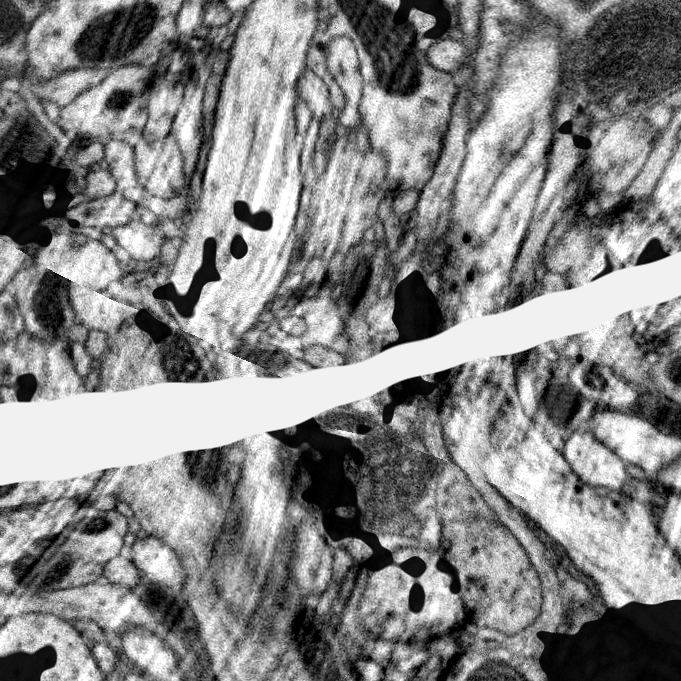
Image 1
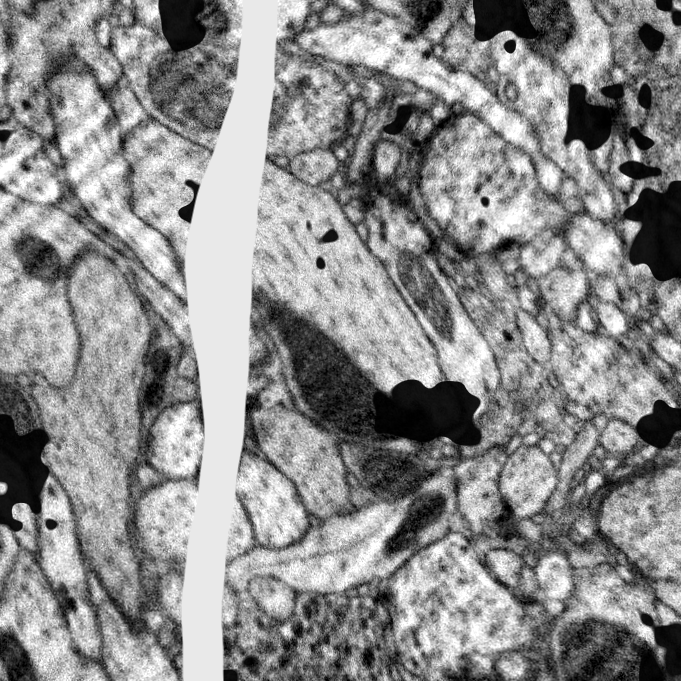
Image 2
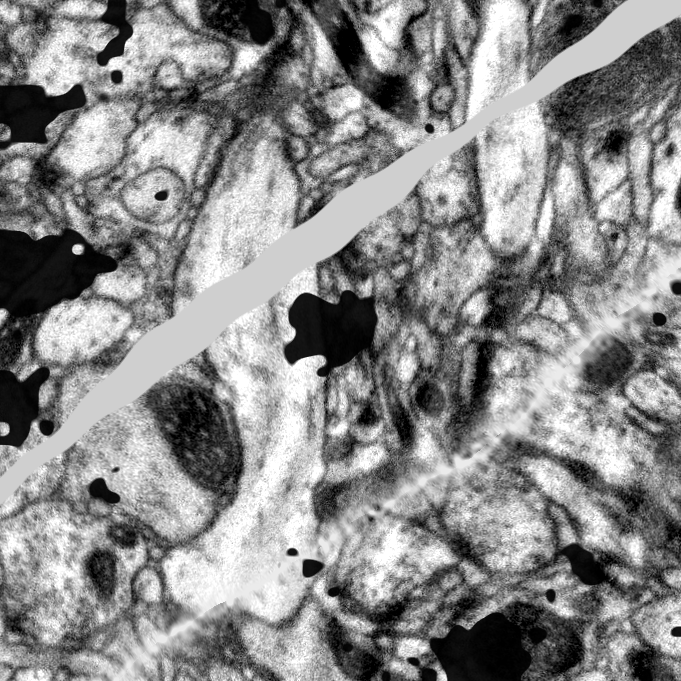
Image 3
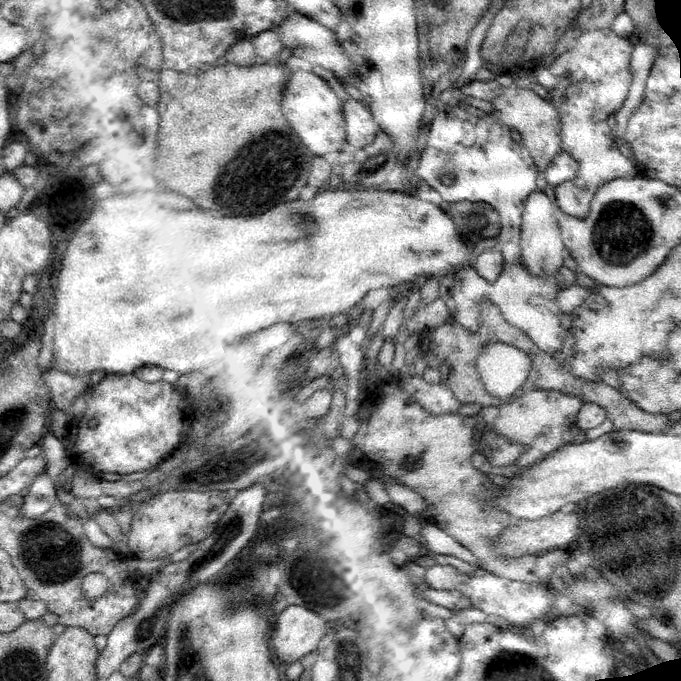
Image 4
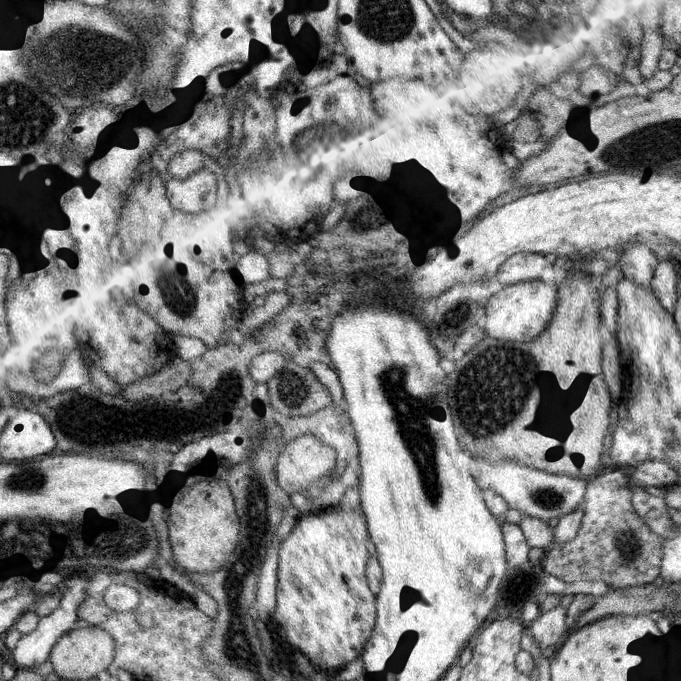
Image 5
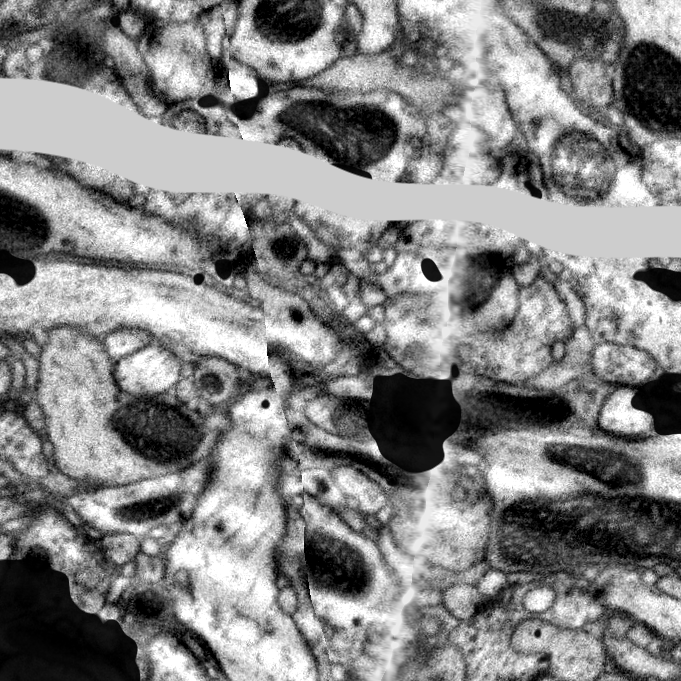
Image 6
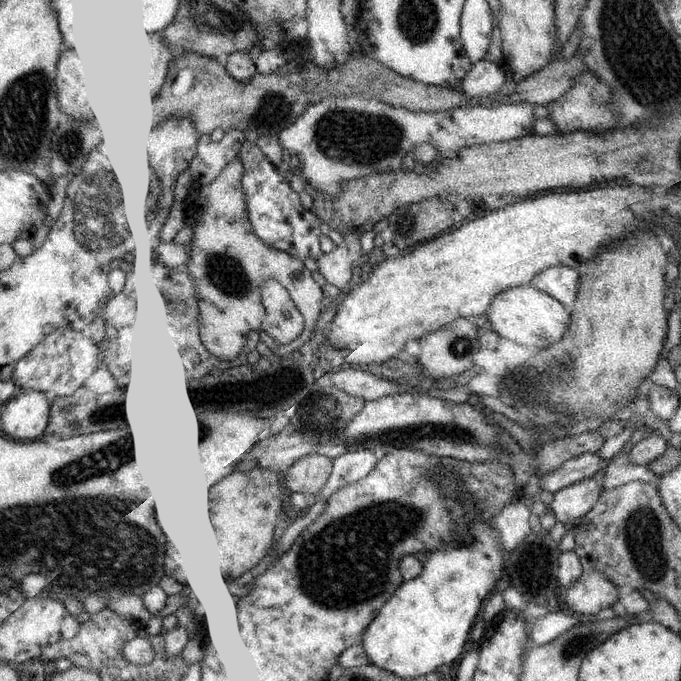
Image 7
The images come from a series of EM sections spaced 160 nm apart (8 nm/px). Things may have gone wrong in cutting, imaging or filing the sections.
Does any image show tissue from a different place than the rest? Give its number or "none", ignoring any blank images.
2

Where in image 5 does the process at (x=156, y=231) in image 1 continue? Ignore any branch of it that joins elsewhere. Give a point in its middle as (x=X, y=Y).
(x=518, y=268)

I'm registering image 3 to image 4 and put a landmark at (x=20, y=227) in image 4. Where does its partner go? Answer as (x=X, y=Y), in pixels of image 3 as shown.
(x=202, y=661)

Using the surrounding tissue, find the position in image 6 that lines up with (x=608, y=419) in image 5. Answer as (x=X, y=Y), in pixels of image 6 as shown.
(x=54, y=445)

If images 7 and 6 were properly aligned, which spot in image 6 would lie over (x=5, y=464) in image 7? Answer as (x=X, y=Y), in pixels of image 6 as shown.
(x=647, y=454)

